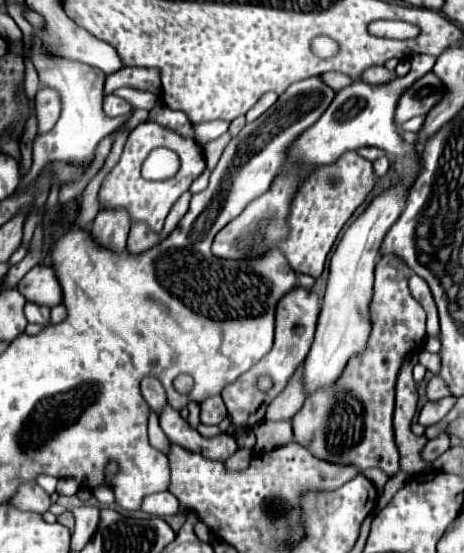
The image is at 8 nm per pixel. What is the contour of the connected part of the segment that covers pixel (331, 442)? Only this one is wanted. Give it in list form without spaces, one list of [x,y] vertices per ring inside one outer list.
[[[381,257],[375,267],[375,285],[373,285],[373,299],[369,305],[371,313],[371,339],[367,341],[367,349],[357,353],[347,361],[347,369],[343,369],[343,377],[335,381],[335,389],[327,389],[327,393],[311,393],[305,399],[303,407],[293,417],[293,435],[295,439],[305,445],[315,457],[343,463],[343,465],[357,465],[361,471],[367,467],[381,467],[387,475],[399,471],[399,451],[393,437],[393,405],[395,405],[395,381],[399,369],[403,365],[403,357],[407,353],[421,351],[425,343],[425,311],[409,293],[409,277],[413,271],[399,261],[399,257]]]

